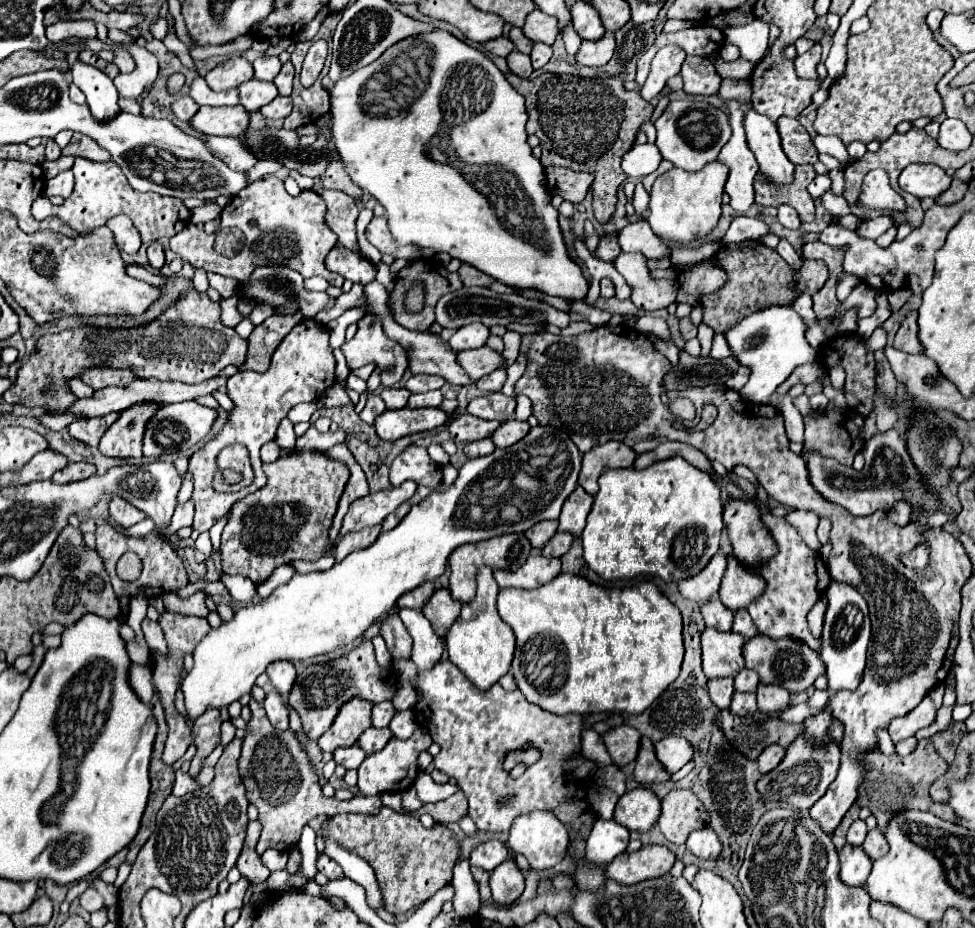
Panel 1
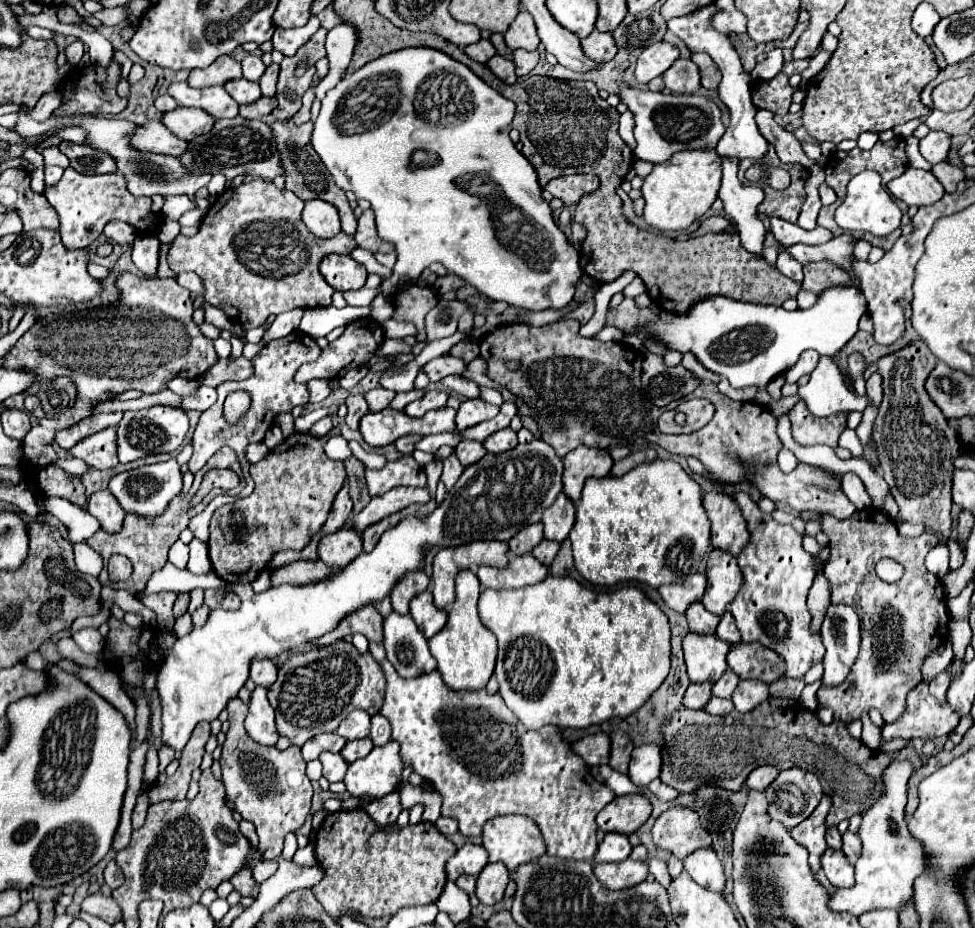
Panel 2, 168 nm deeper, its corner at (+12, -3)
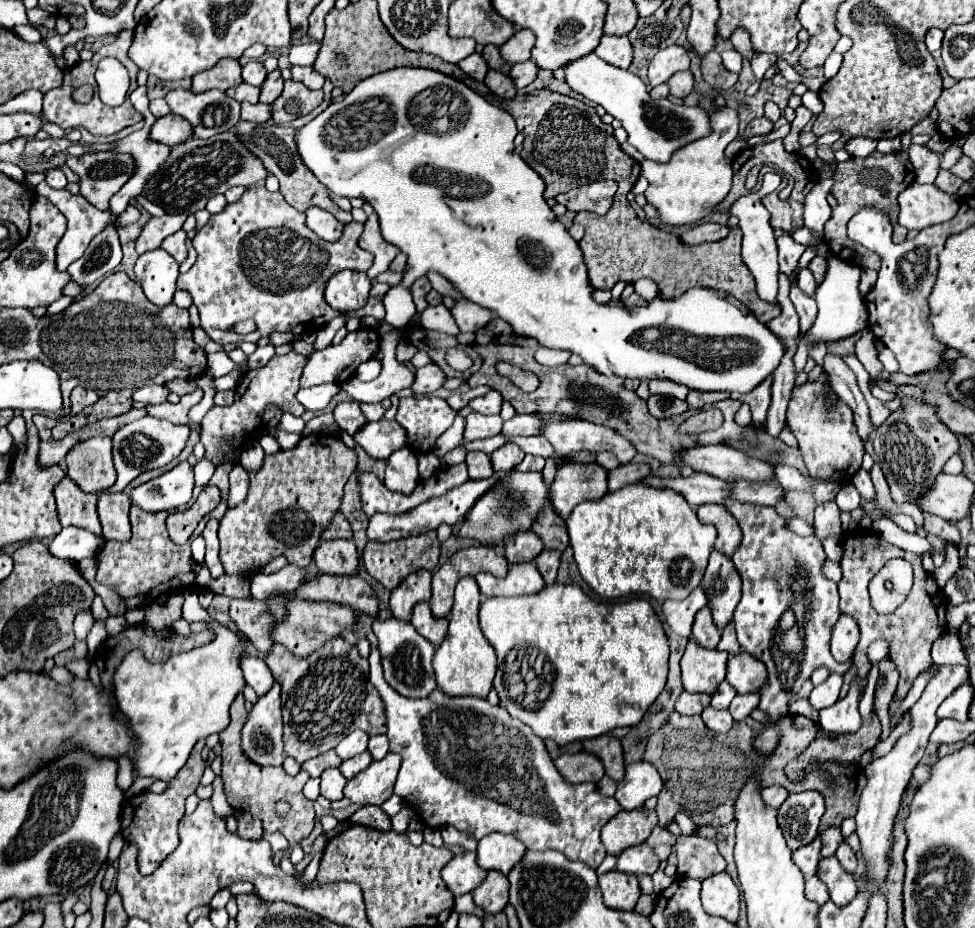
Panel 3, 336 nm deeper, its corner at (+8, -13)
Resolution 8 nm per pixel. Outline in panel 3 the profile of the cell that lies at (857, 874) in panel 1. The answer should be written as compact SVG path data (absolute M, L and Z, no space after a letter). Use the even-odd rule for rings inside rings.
M836 857L820 859L816 875L820 881L826 883L826 887L830 889L830 899L838 907L848 905L858 893L854 877L842 869L842 865L836 861Z

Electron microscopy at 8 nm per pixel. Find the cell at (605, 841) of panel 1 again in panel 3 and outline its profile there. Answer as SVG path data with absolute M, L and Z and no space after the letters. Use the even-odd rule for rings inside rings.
M642 843L642 845L636 845L622 853L618 857L616 869L620 873L628 873L628 875L652 875L652 873L656 873L658 865L660 865L660 859L652 851L652 847Z

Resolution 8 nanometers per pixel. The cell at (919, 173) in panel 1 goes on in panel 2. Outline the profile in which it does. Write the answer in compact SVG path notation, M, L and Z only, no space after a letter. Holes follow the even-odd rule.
M910 167L904 175L892 179L888 183L888 191L906 205L916 205L916 207L932 205L944 195L944 187L930 171L914 167Z

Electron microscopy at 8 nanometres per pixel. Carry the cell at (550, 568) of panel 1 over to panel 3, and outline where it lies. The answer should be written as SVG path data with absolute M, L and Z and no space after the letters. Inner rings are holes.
M516 563L510 565L510 571L506 579L498 579L490 573L478 573L476 583L480 587L480 593L484 597L502 595L502 597L514 597L514 595L530 595L538 593L544 587L544 581L540 577L540 571L534 563Z

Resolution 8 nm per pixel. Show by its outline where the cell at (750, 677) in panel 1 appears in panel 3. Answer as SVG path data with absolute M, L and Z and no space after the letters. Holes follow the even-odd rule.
M722 681L720 687L716 689L716 693L712 693L712 703L710 705L714 709L728 709L730 703L732 703L732 699L734 699L734 695L736 695L734 687L728 681Z

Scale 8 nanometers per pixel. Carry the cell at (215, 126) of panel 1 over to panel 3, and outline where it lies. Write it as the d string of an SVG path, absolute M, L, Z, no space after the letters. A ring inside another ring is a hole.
M164 115L164 117L158 117L156 123L152 125L150 129L150 137L152 141L158 141L158 143L164 143L164 145L178 145L180 141L188 141L192 135L192 127L190 123L180 117L180 115Z

